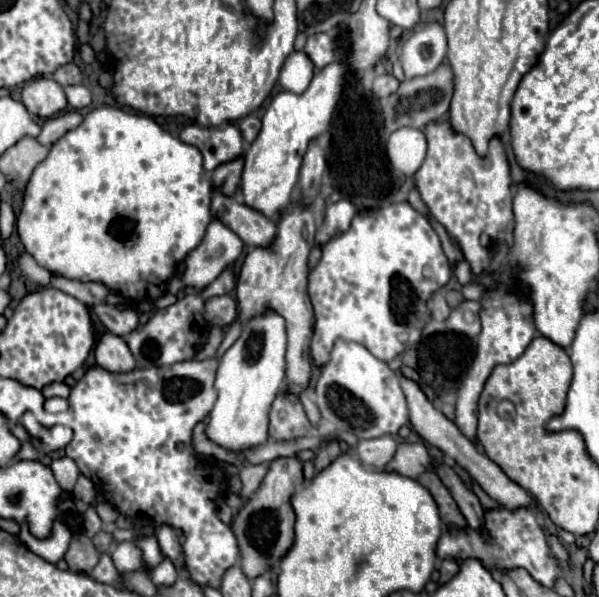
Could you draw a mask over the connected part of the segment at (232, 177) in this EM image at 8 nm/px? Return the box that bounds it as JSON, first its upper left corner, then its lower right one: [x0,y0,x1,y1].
[212,158,242,196]

